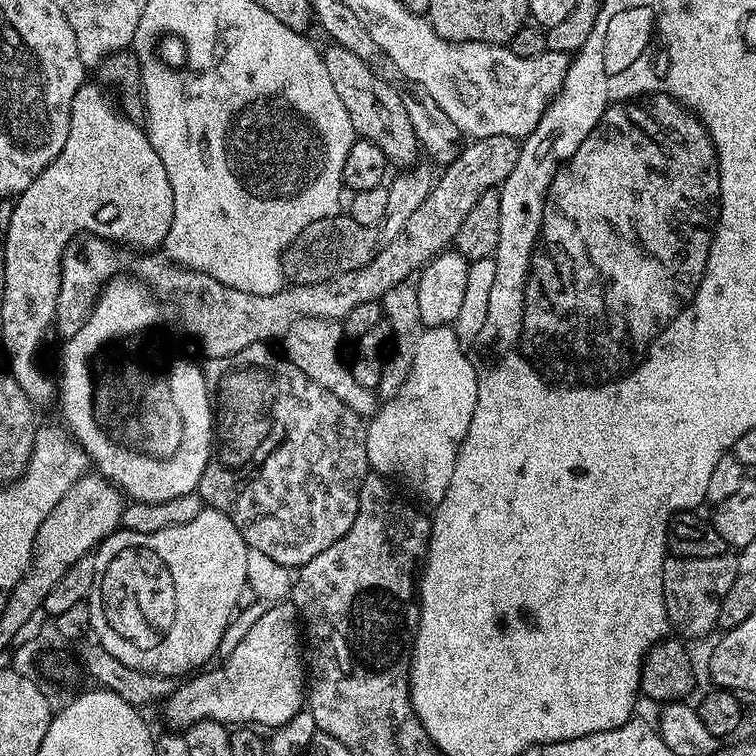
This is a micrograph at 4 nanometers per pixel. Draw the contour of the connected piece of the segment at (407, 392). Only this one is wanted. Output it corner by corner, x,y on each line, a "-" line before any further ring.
452,326
425,327
424,333
411,349
412,362
400,390
376,410
367,423
367,460
377,474
397,485
402,484
425,511
433,511
445,497
457,461
457,451
469,429
477,405
477,376
473,361
462,354
462,343

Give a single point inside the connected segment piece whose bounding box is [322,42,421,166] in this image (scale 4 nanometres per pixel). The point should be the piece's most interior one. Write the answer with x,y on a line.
376,112

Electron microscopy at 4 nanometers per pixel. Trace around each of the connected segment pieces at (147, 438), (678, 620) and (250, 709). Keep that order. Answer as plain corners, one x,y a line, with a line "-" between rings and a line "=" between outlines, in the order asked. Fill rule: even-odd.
495,136
465,143
454,162
446,165
441,176
439,173
435,177
430,194
426,194
426,202
422,202
418,210
403,217
404,229
385,248
383,245
376,251
374,258
366,262
366,266
355,268
352,272
340,272
325,284
285,286
269,296
250,294
248,289
236,290
196,268
183,268
181,264
173,264
167,255
157,254
152,250
137,251
124,264
125,270
133,272
145,285
128,276
120,276
117,280
110,281
100,292
104,279
119,270
120,263
124,260
120,253
123,251
110,240
81,239
80,248
84,252
69,250
60,261
60,293
54,328
64,336
73,336
65,342
64,349
60,352
58,401
68,411
68,420
72,423
73,430
80,435
80,447
100,467
97,468
99,475
117,485
129,501
138,504
170,502
170,498
182,498
199,489
200,479
214,451
214,409
212,399
208,397
203,371
198,364
196,368
195,362
184,356
175,356
172,352
156,353
160,344
152,331
160,324
160,308
152,301
152,292
148,288
153,288
157,298
176,311
181,326
200,343
201,350
208,358
229,356
238,350
246,350
246,346
279,341
288,333
294,317
317,316
343,321
344,316
350,314
350,309
358,306
358,302
381,301
391,287
415,277
437,253
445,251
455,241
458,230
462,227
462,218
470,214
474,202
478,202
478,198
486,194
486,190
504,183
510,170
514,170
518,162
519,153
520,144
515,136
-
92,384
96,388
104,388
108,396
120,396
120,420
106,421
104,432
92,409
=
725,554
718,558
682,558
669,555
662,570
662,590
668,611
668,622
681,637
704,636
718,625
722,600
730,594
738,574
736,556
=
291,601
273,603
258,617
233,648
224,664
218,668
205,669
183,684
177,685
172,695
163,701
164,718
173,729
183,730
199,721
218,721
225,726
252,726
275,730
303,711
307,701
307,675
302,643
302,626
296,608

